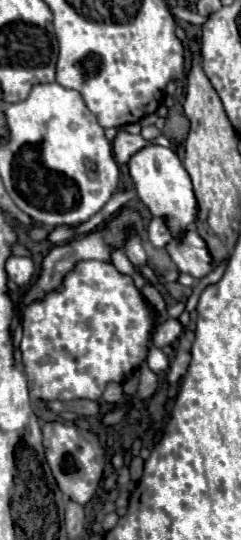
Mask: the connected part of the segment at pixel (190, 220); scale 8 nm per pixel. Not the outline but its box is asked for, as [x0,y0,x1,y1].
[128,146,198,238]

